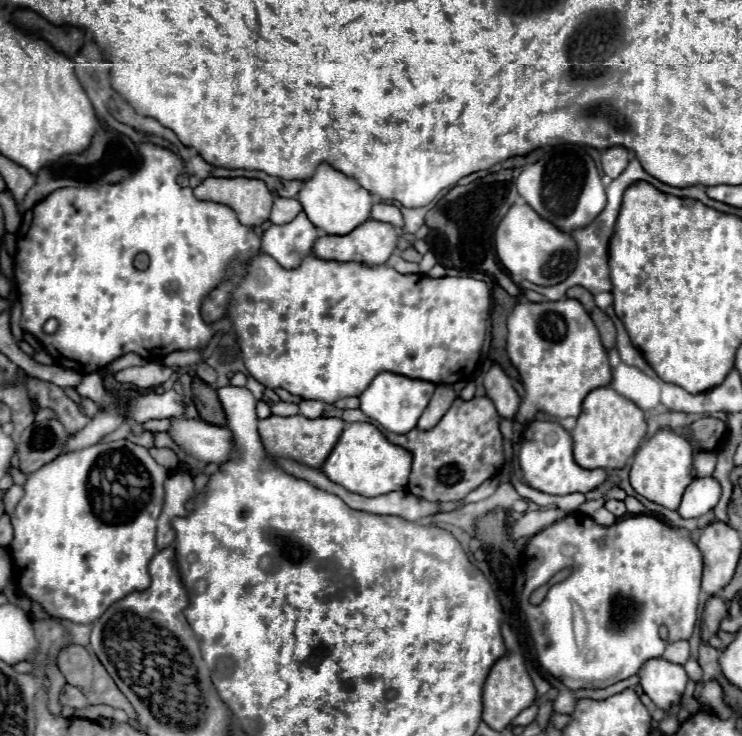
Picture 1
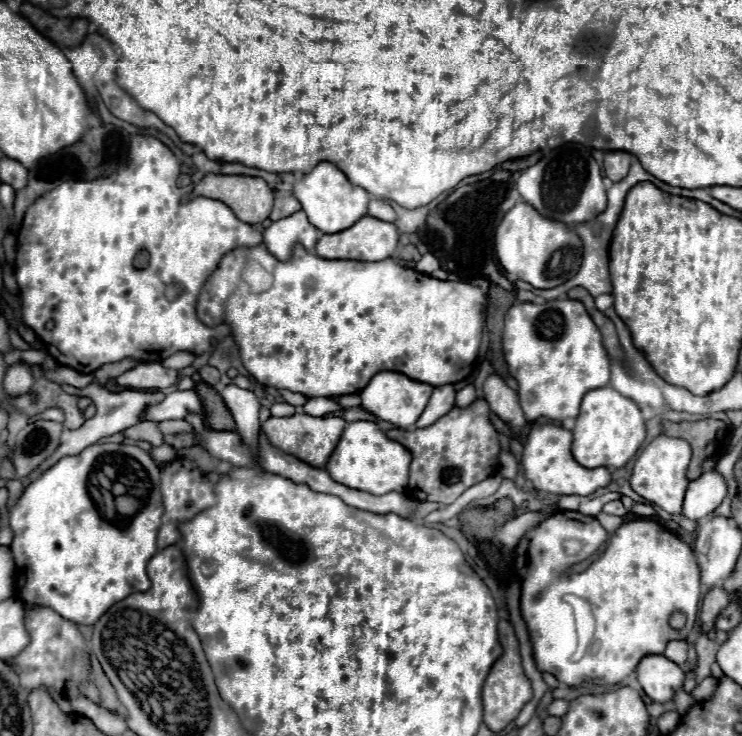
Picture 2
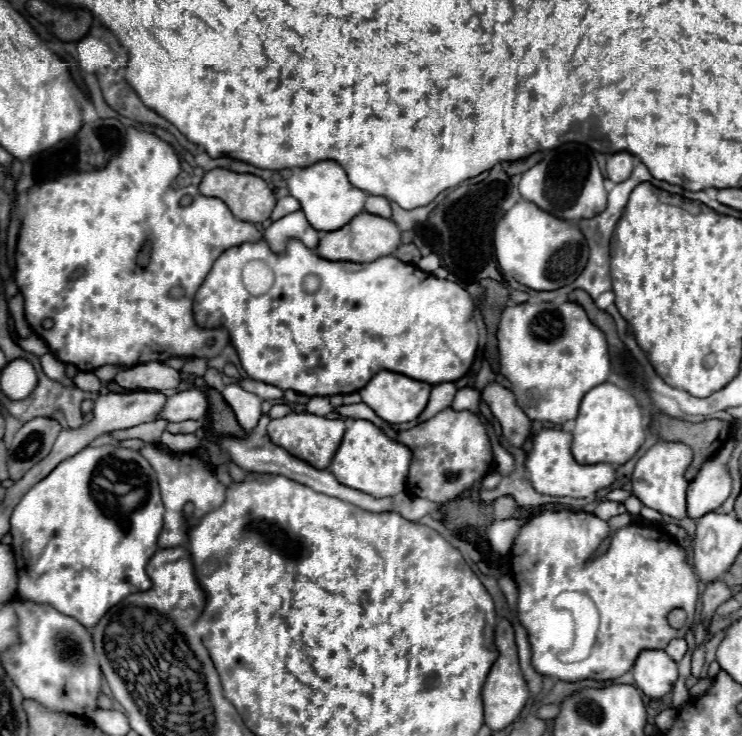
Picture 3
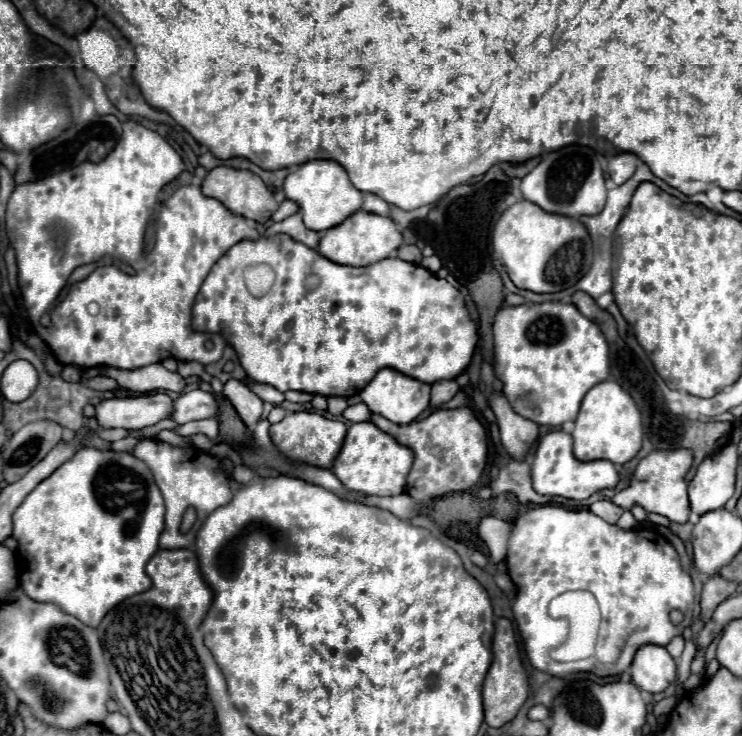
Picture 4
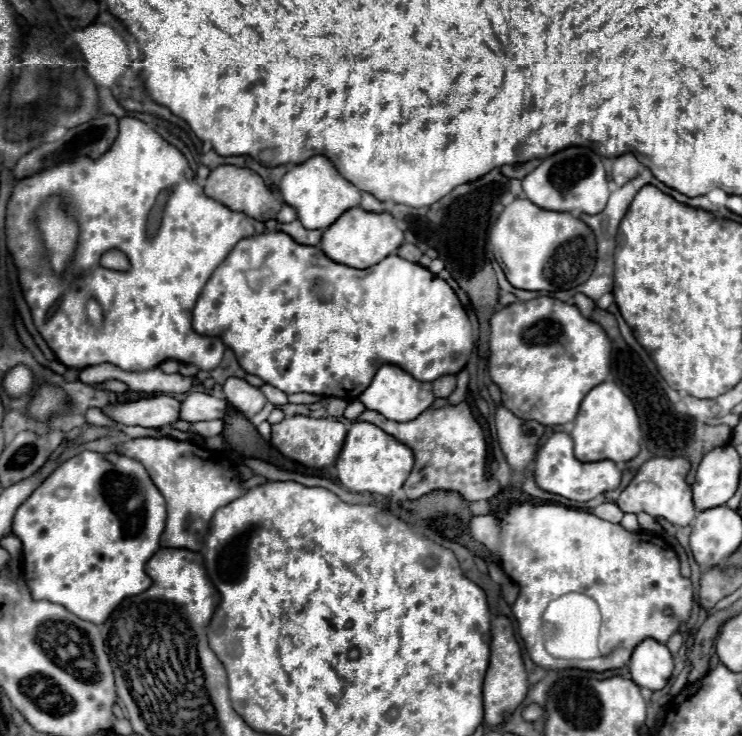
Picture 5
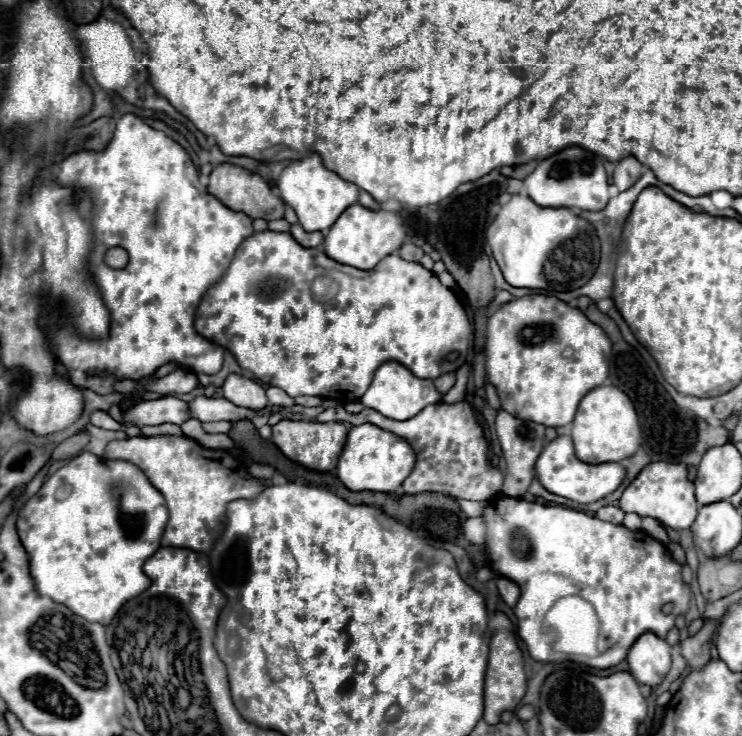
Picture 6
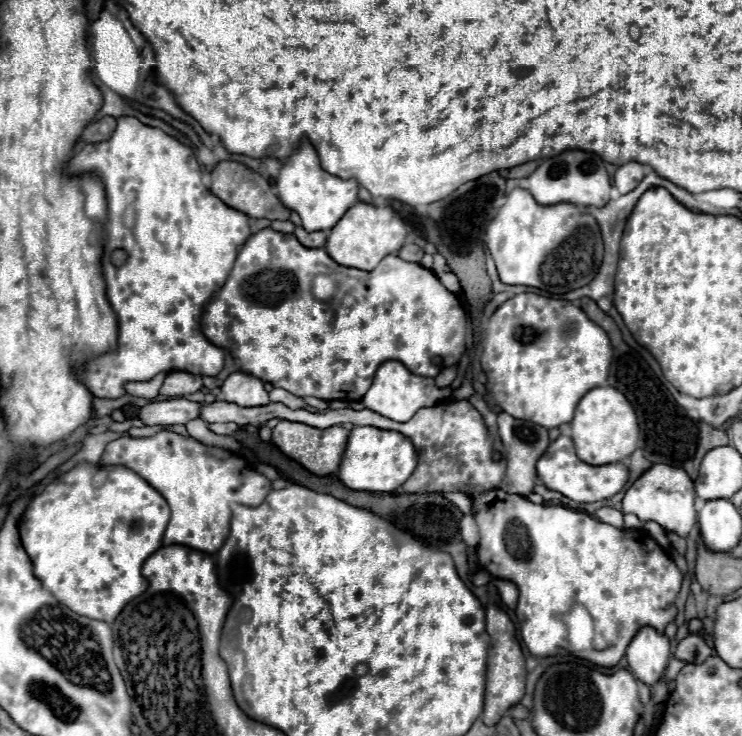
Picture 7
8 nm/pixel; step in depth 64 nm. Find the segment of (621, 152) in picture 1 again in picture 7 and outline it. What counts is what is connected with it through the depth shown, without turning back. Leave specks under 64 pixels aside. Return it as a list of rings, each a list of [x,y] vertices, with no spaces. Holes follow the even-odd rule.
[[[626,162],[622,166],[618,166],[616,174],[614,174],[614,186],[620,190],[620,194],[626,194],[630,190],[634,190],[642,176],[646,176],[646,166],[638,164],[638,162]]]

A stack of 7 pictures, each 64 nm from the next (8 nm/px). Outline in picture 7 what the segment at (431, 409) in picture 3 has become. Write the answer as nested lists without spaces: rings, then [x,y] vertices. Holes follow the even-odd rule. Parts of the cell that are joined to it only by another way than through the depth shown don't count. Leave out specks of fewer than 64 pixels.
[[[456,366],[446,368],[446,370],[442,370],[442,372],[436,376],[436,386],[438,386],[438,388],[446,388],[446,386],[452,384],[454,378],[456,378]]]

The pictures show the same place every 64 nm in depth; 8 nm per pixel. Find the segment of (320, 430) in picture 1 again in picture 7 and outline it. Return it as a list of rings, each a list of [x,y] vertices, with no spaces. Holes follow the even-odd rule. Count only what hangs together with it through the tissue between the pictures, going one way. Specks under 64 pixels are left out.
[[[280,420],[274,428],[272,428],[272,442],[292,460],[300,462],[304,468],[308,468],[314,474],[332,474],[338,470],[342,452],[346,448],[346,440],[348,440],[348,430],[344,426],[330,426],[330,428],[314,428],[308,424],[300,424],[300,422],[288,422],[288,420]]]

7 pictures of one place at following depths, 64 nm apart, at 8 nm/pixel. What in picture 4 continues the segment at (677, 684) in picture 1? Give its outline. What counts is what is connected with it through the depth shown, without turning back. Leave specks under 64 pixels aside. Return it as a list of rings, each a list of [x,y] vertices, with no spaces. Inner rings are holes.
[[[646,644],[636,652],[630,674],[640,690],[660,694],[676,680],[676,664],[666,648]]]

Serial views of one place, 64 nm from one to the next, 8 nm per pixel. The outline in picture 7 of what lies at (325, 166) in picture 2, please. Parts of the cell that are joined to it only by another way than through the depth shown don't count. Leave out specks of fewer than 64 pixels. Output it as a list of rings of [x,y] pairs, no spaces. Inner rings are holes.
[[[304,140],[302,148],[298,148],[298,152],[286,160],[280,174],[276,176],[276,188],[282,204],[298,212],[306,232],[330,230],[344,216],[344,212],[358,202],[358,184],[354,180],[342,180],[322,170],[318,154],[308,144],[308,140]]]

